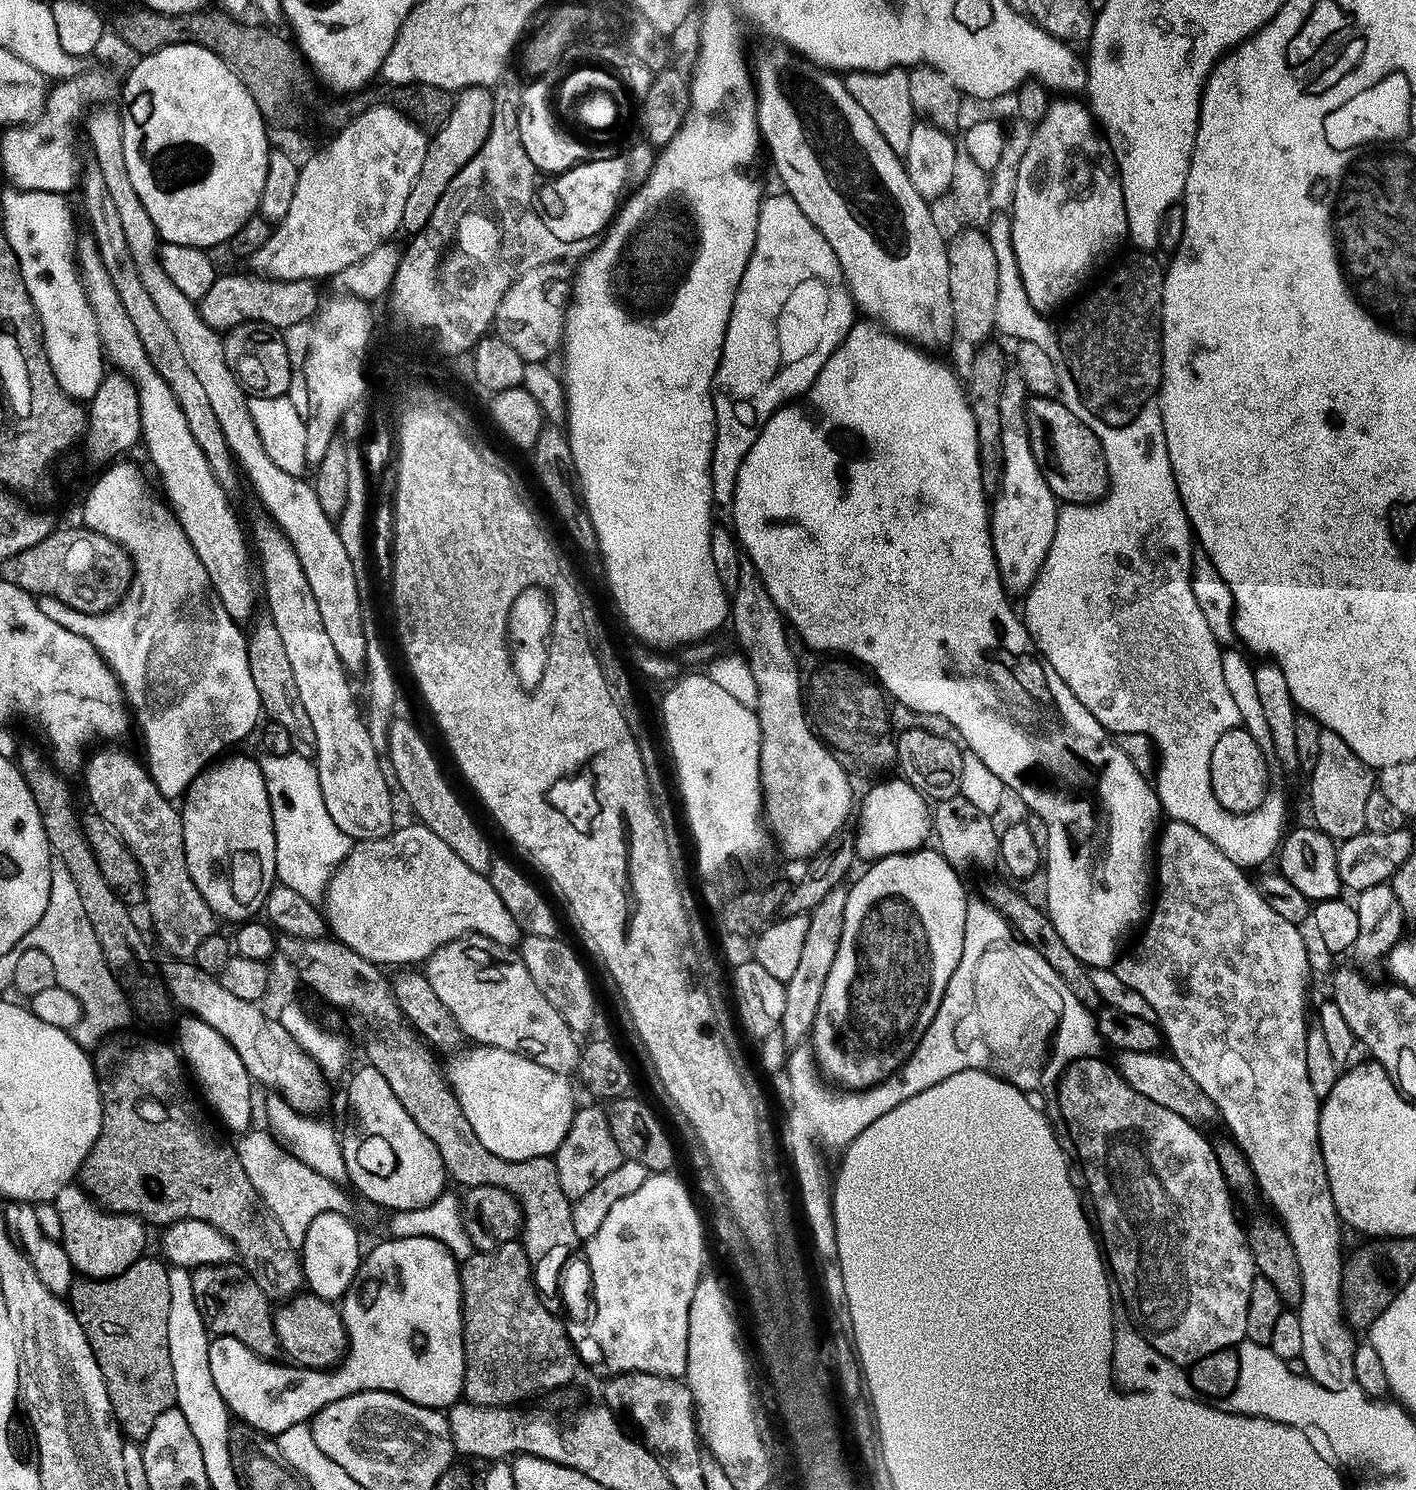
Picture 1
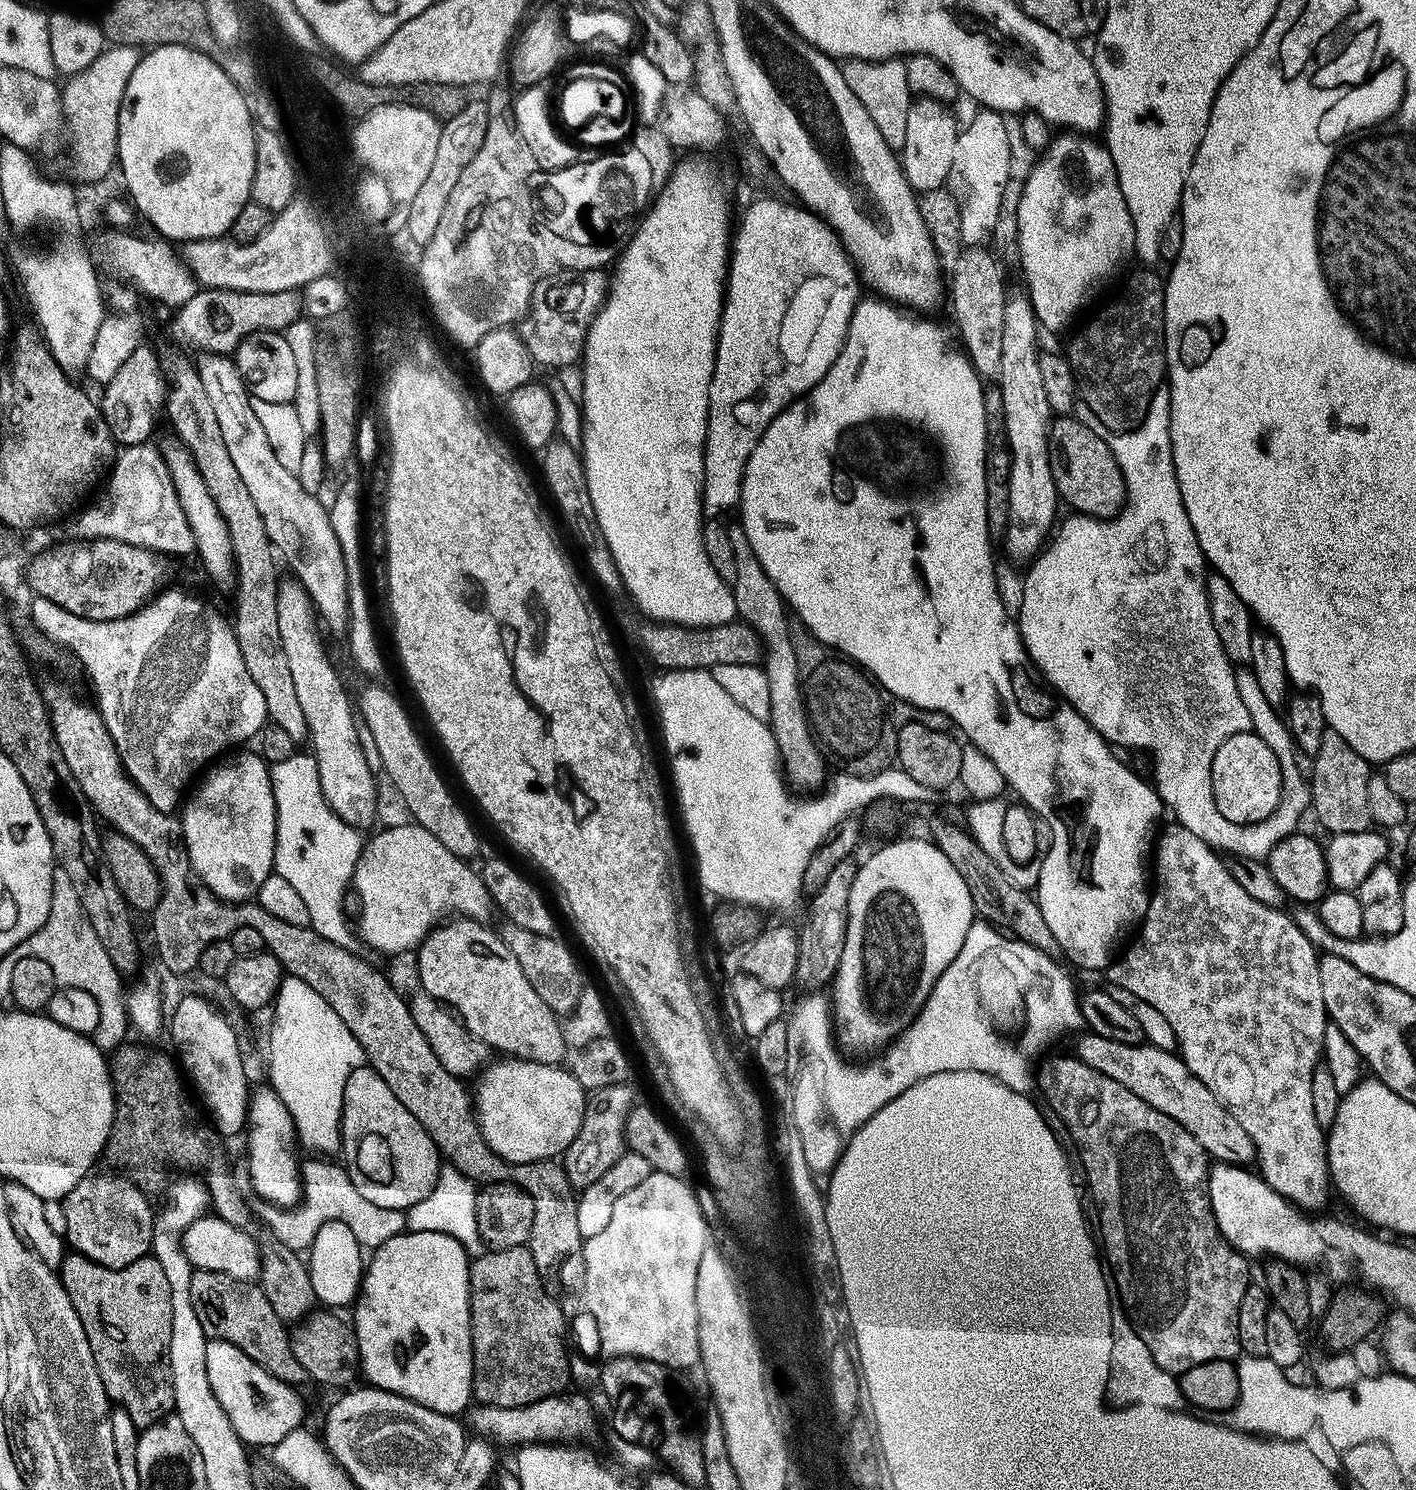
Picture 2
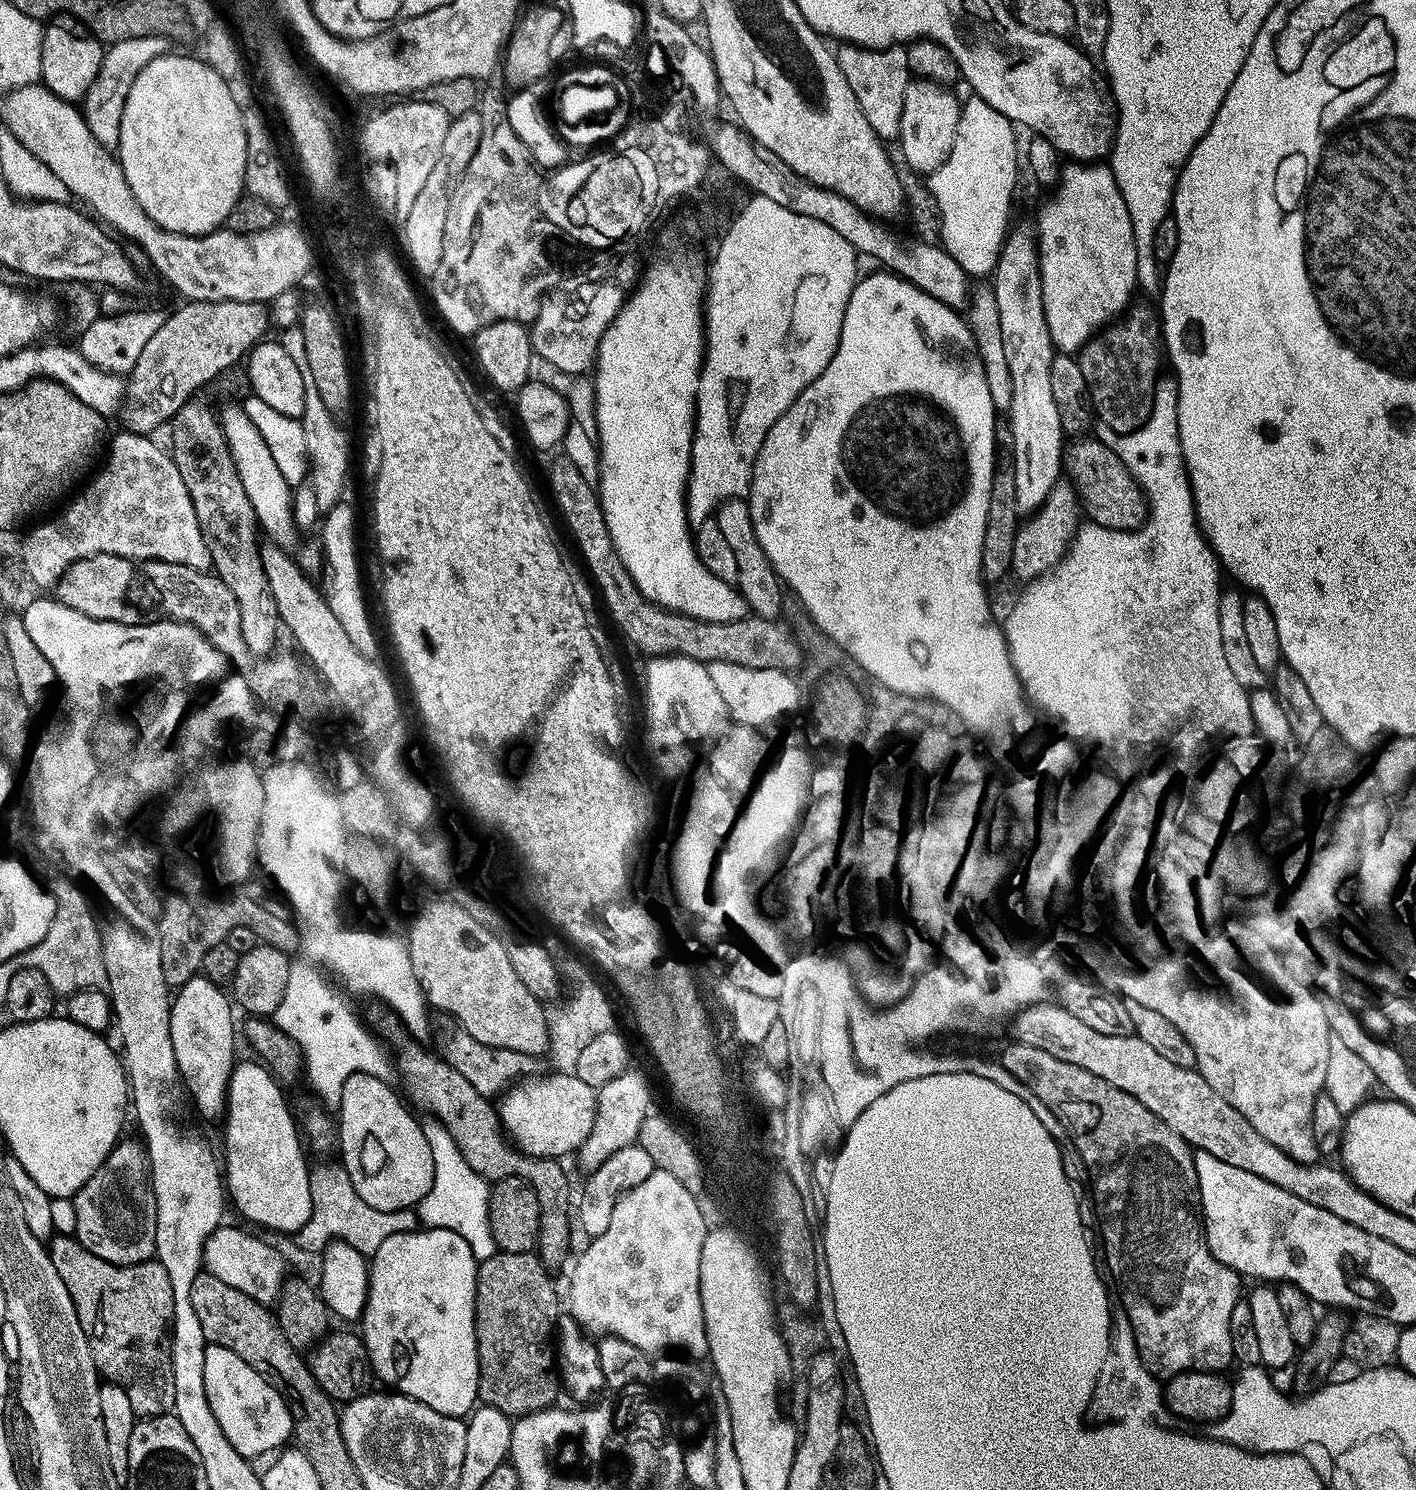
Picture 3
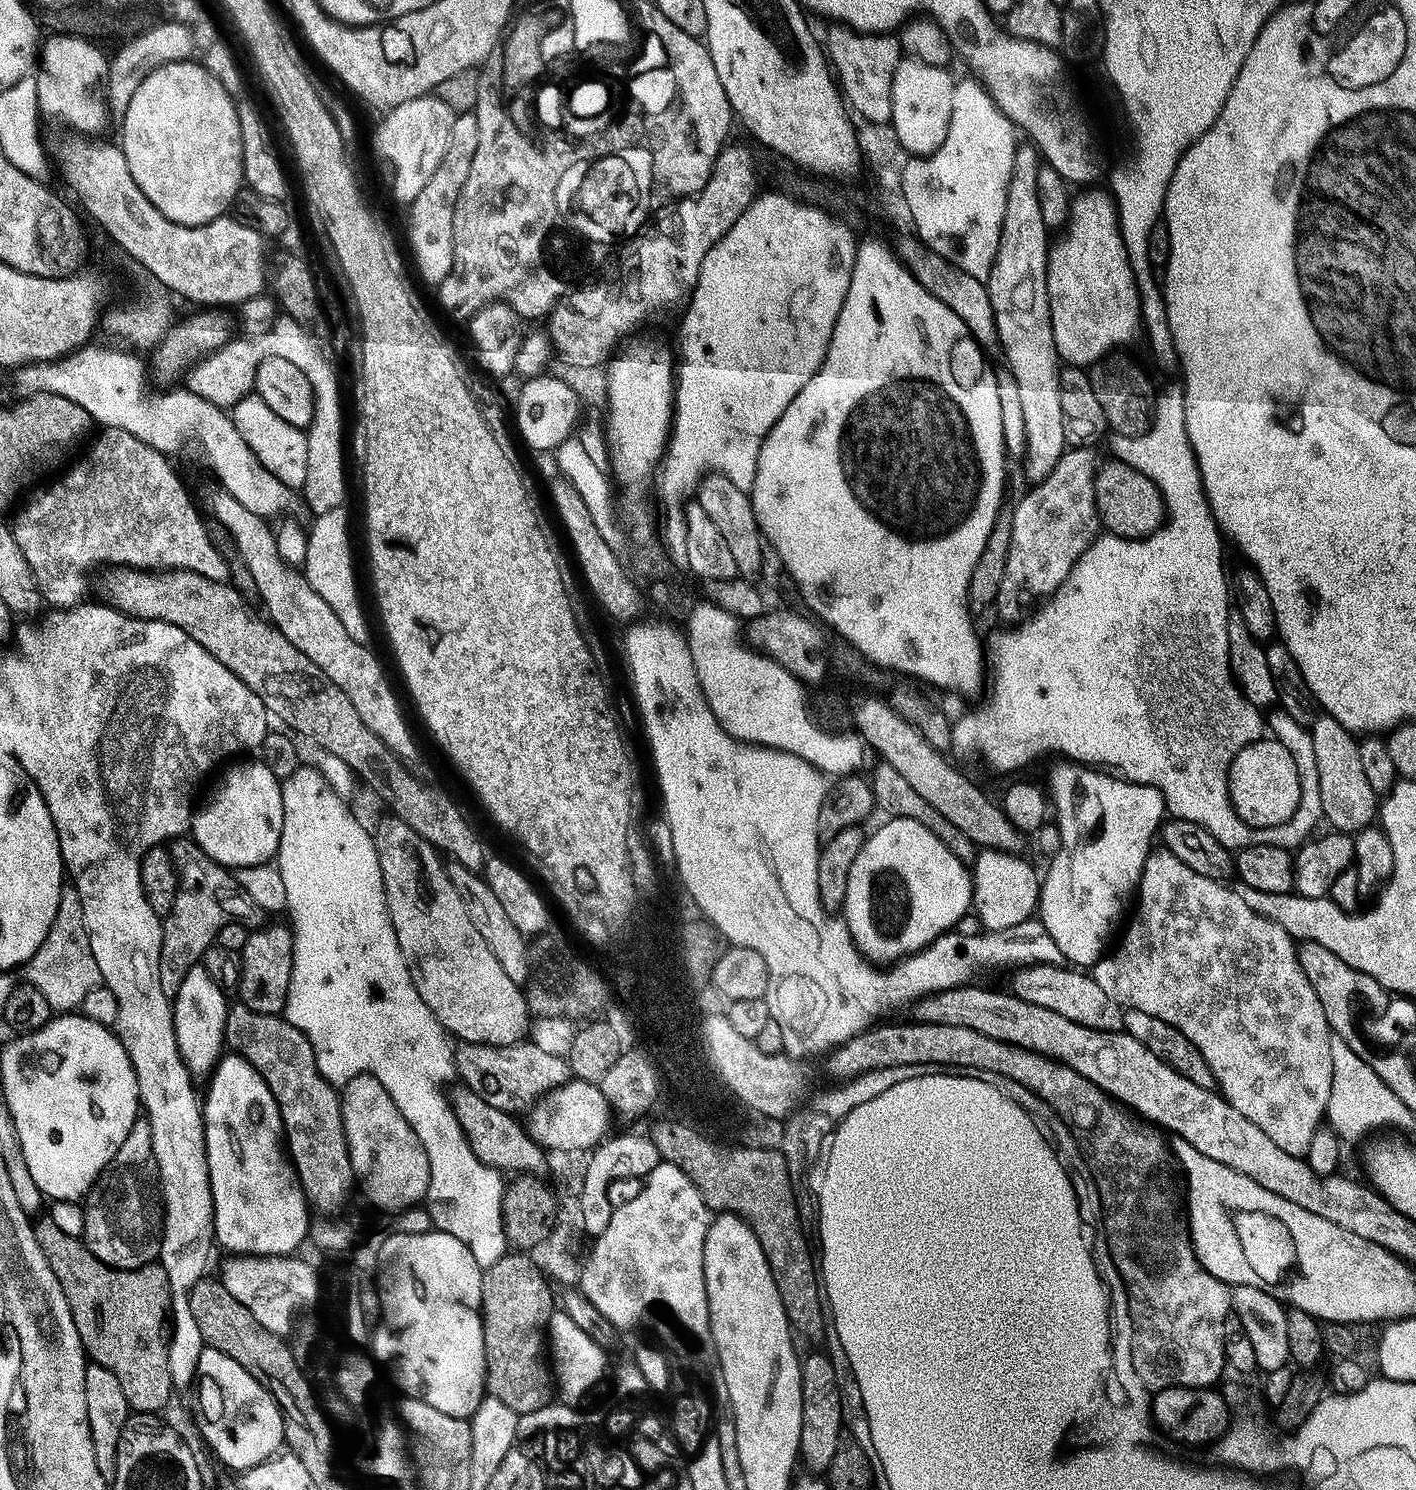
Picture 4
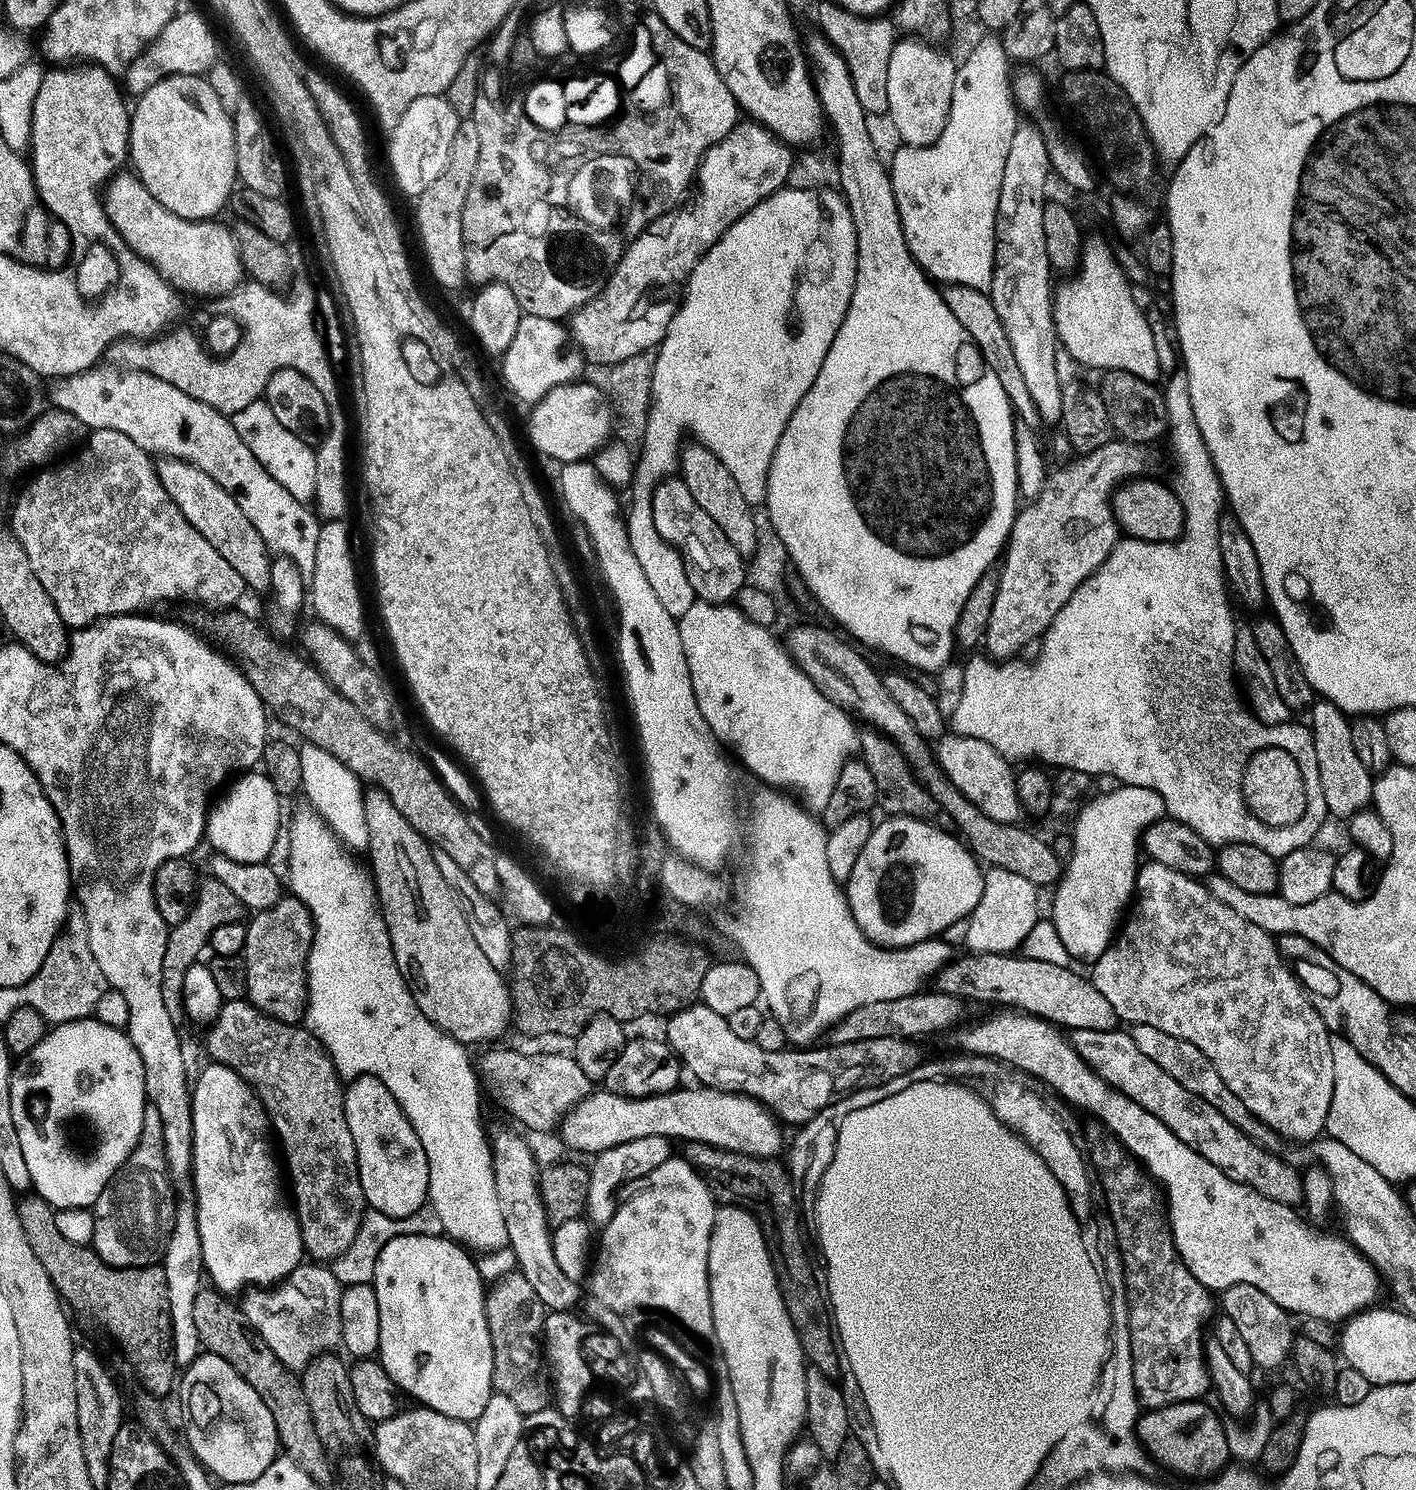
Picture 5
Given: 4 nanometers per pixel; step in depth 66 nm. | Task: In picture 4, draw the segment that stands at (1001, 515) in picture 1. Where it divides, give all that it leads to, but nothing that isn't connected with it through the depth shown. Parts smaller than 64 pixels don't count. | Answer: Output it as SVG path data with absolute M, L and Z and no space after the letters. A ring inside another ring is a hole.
M1024 142L1017 147L998 250L986 281L994 322L997 323L998 344L1001 349L1004 347L1007 371L1012 372L1018 382L1022 415L1026 421L1026 454L1022 467L1025 478L1032 480L1030 482L1046 479L1066 450L1062 402L1058 398L1062 361L1054 346L1046 286L1050 230L1042 220L1042 209L1038 204L1037 179L1041 165L1042 157L1031 143Z

